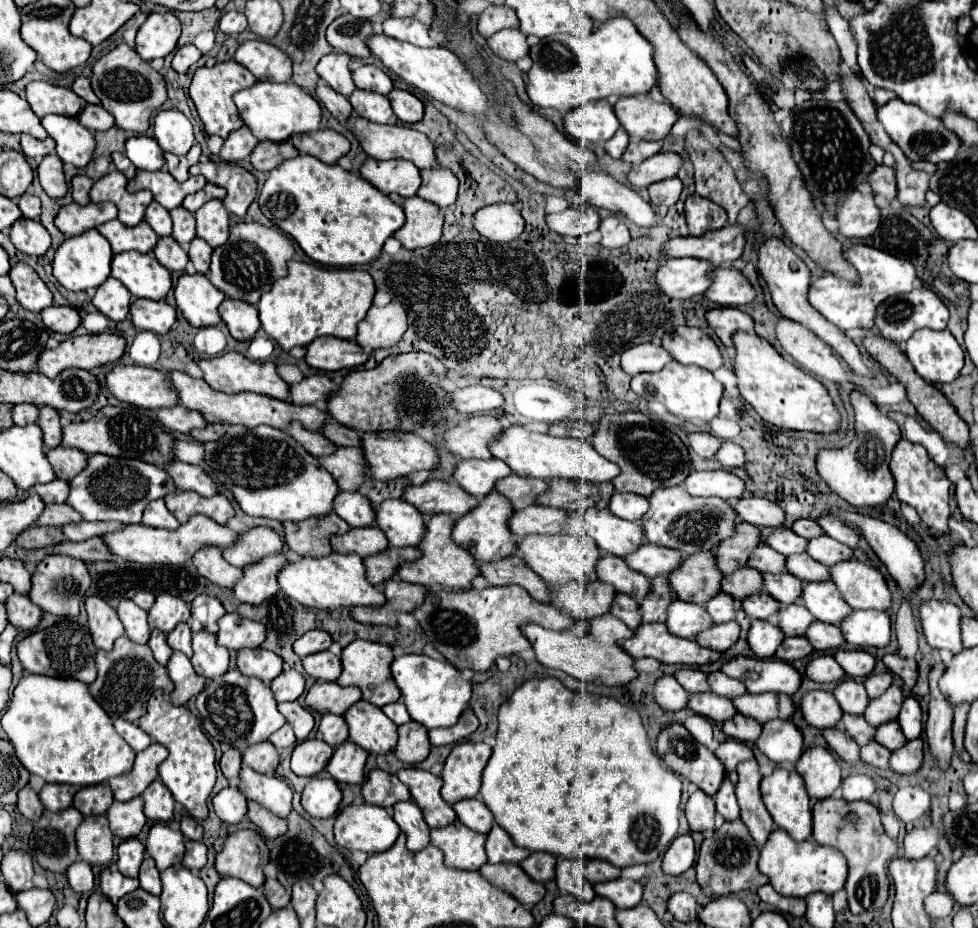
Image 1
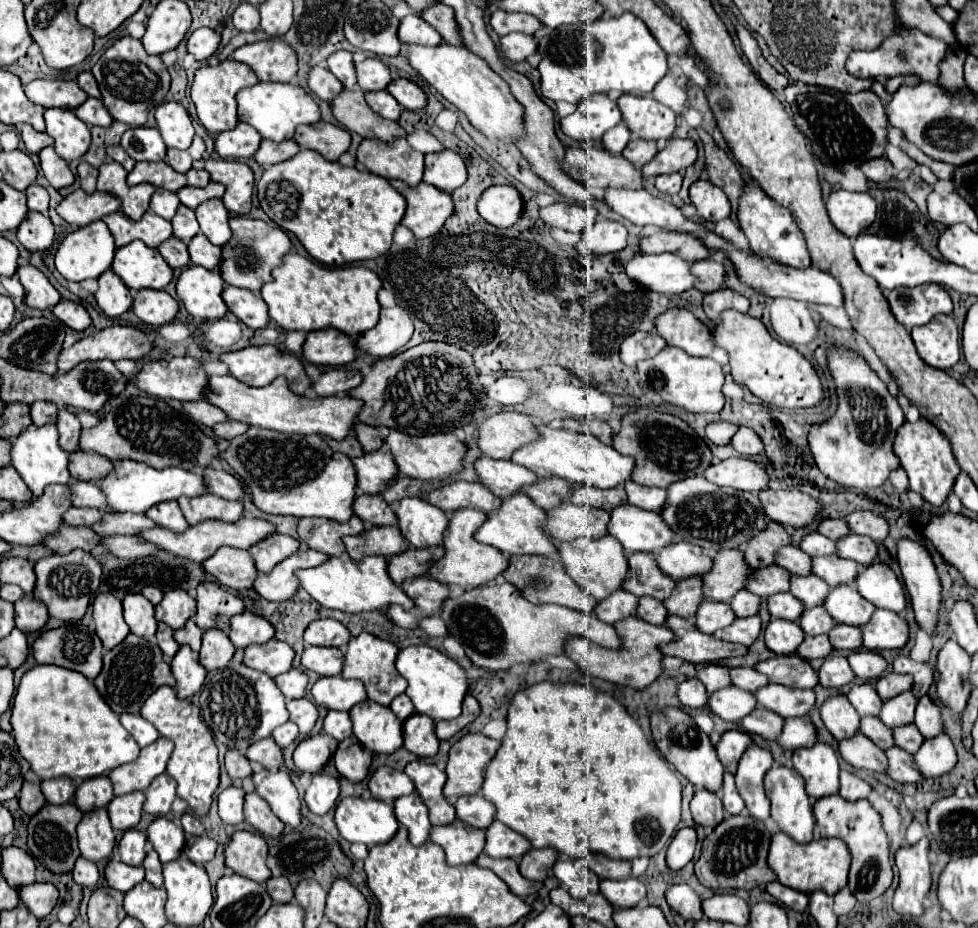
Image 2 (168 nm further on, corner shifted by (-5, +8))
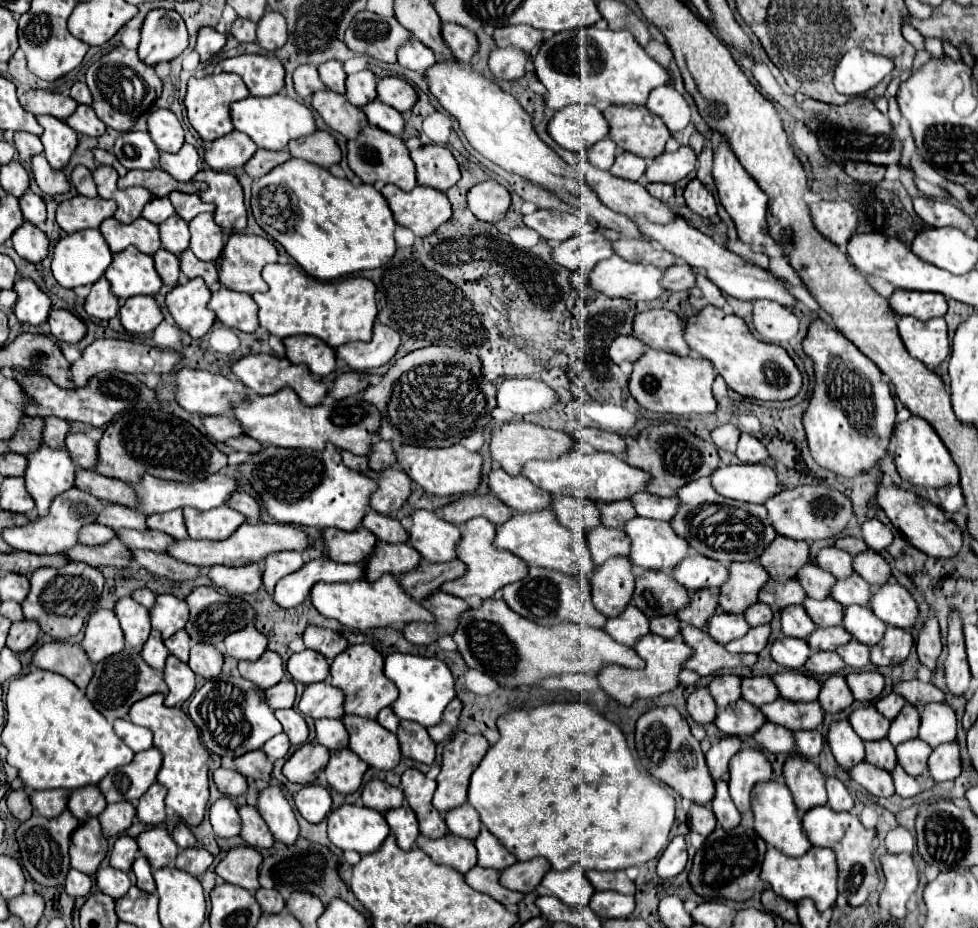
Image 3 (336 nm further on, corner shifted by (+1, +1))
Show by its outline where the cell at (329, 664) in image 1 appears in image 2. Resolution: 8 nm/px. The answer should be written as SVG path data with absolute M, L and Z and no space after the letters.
M308 646L302 656L302 666L306 670L314 670L320 676L336 676L340 674L344 664L344 654L340 648L326 646Z

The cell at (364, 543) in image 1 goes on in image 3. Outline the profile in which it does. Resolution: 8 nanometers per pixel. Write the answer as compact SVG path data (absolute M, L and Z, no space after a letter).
M378 541L370 557L366 559L366 579L376 581L382 575L394 575L400 577L412 569L416 569L422 561L422 555L412 549L406 543L400 545L390 545Z

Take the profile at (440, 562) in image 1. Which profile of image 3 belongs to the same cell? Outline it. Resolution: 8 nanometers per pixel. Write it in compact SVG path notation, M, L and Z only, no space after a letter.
M474 517L468 523L464 523L462 541L458 543L456 551L458 551L458 557L466 563L468 571L464 577L444 583L440 591L456 595L456 597L464 597L464 600L474 597L474 595L480 599L490 599L504 585L524 579L524 575L528 575L528 565L524 561L520 561L516 555L512 555L510 551L500 551L494 545L494 537L496 537L496 525L484 517Z

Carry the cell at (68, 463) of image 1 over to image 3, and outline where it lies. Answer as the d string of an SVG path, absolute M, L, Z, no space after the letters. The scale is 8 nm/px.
M90 469L76 471L76 487L82 491L88 491L94 497L104 499L108 503L126 505L126 507L132 507L132 503L136 503L136 491L128 483L104 477Z

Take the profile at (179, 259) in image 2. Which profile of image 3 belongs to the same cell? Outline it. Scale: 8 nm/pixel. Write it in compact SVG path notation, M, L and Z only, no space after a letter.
M160 249L156 251L154 255L154 261L156 261L156 271L160 275L160 279L166 283L166 285L176 285L178 283L178 275L180 275L180 261L176 255L172 255L170 251L166 249Z

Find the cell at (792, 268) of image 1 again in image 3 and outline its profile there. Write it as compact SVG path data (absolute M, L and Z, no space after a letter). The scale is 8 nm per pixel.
M720 135L720 145L714 149L714 169L712 169L712 177L718 189L718 199L720 205L728 211L728 215L732 217L732 221L736 223L738 229L738 239L748 243L756 253L764 253L768 257L786 257L786 251L782 249L782 245L772 239L772 235L768 233L768 225L766 225L766 193L758 187L758 183L752 179L752 175L740 165L738 157L734 155L728 139L724 135Z

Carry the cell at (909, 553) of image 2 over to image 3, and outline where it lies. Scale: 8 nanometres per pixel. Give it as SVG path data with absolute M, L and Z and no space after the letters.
M930 617L924 625L924 629L920 631L920 637L918 637L918 657L920 657L920 663L926 665L930 671L936 669L936 661L942 653L942 641L940 641L940 627L938 627L938 621L936 617Z

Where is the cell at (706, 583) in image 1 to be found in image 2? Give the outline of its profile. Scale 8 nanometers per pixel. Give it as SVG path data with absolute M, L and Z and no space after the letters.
M722 550L712 558L710 572L702 574L702 592L706 600L728 602L744 588L750 568L742 560L740 550Z

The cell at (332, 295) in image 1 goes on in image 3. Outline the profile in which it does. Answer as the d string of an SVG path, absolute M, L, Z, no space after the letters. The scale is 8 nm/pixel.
M280 263L266 265L262 275L264 275L264 281L268 283L270 289L266 293L254 293L252 299L258 305L260 325L264 329L268 329L272 335L282 337L282 339L290 337L290 335L314 335L334 349L344 343L350 343L350 341L368 341L372 337L372 323L376 319L378 309L376 309L376 299L374 299L376 285L370 279L348 277L338 283L318 281L296 265L280 265Z

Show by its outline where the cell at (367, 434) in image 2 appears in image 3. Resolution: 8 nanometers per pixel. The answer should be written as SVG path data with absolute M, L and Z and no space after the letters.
M378 441L372 445L372 455L370 455L370 469L380 473L386 471L390 467L396 465L396 455L394 455L394 447L388 441Z

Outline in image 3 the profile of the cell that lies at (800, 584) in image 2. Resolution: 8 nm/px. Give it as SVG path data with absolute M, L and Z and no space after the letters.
M806 599L804 607L810 615L810 619L818 625L818 627L834 627L834 625L842 625L840 619L844 619L844 607L840 603L836 603L834 599L824 599L824 601L816 601L816 599Z

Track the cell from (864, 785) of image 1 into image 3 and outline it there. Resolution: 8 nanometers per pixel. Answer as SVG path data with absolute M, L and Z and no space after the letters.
M830 777L826 781L826 789L828 789L828 805L830 805L830 809L834 809L834 811L850 811L854 807L852 795L844 787L844 783L838 781L836 777Z

